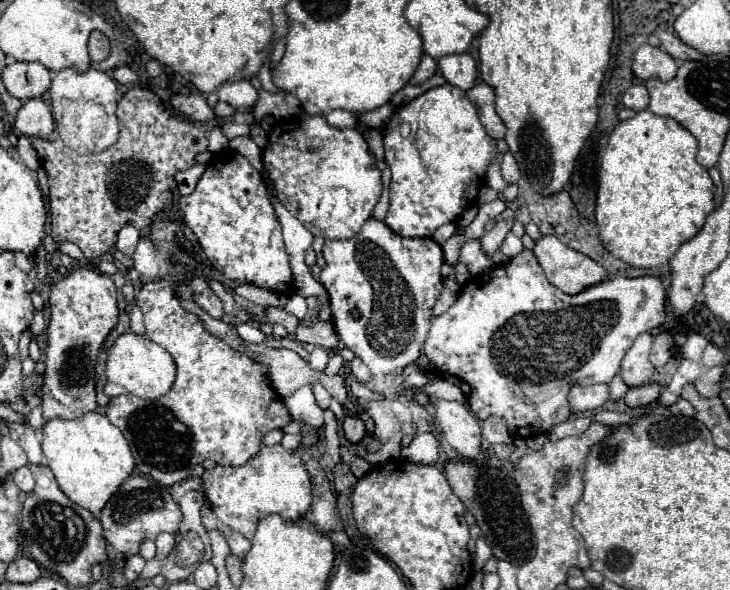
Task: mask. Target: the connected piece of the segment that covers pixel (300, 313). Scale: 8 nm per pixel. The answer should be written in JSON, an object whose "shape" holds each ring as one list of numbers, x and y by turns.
{"shape":[[291,294,291,296,289,296,289,300,285,302,283,310,287,310,289,314,293,314,293,316,297,316,297,318,301,320,301,318,305,316,305,312,307,312,305,298,301,298,301,296,297,296,297,294]]}

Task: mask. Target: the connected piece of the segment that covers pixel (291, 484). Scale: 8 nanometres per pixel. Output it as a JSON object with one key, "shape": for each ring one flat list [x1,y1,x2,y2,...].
{"shape":[[281,444,263,446,255,458,251,458,247,464,243,464,239,468,215,466,213,470,207,470,203,474,203,480,205,480,205,492,207,492,209,500,213,502,213,510,219,516,219,520,223,524,227,524,229,528,241,532,247,538,251,538,255,534,257,522,261,518,265,518,267,514,277,512,287,520,295,520,311,506,311,478,309,478,307,468,303,466,301,454,299,454,299,450,287,450]]}

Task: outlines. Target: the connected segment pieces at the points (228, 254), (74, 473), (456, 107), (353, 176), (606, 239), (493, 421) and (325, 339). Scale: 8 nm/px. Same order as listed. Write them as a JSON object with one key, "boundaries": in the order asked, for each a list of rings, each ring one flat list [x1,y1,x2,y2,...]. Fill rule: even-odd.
{"boundaries":[[[235,154,219,168,215,164,207,166,195,192,179,198,179,208,211,266,231,282,249,282,279,294,293,290,289,252,285,252,281,240,281,224,277,224,269,190,261,180,261,172,245,156]],[[85,412,75,420,53,418,43,426,43,464,55,474,55,480,73,504,99,514,119,484,133,472,129,442,105,414]],[[449,82,429,88,393,114,385,132,384,148,385,162,393,176,391,204,385,224,395,234,405,238,431,238,439,226,443,226,445,222,455,222,461,212,477,198,489,166,499,156,497,142,487,136,483,124,479,122,479,112,469,100,467,92,459,90],[402,125,405,125,405,137,400,129]],[[309,116,301,120,293,130,281,134,275,144,269,144,263,152,263,164,269,170,273,186,277,188,277,200,297,214,297,218,315,234,325,240,349,240,363,222,371,218,373,208,381,196,381,174,373,164,363,136,353,128,333,128,323,116]],[[649,110,637,112,635,118,621,122,599,158,598,188,595,200,595,222,599,238,609,254,637,268,663,268,675,256,677,248,693,238,713,204,713,182,707,168,697,164,697,140,691,132,671,118,657,116]],[[487,418,481,422,481,428,483,428,483,438,489,444,501,444,511,438,507,422,503,418]],[[317,322,313,326,299,326,297,328,297,340,303,344,315,344,325,348,335,348,337,334,331,322]]]}

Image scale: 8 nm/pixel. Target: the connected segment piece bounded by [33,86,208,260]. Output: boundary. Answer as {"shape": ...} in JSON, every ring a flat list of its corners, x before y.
{"shape":[[133,86,129,88,121,100,117,102,117,120,119,120,119,138,115,144,105,148,105,152,93,154,77,154,69,148,61,138,45,140,35,138,33,148,41,158,41,166,49,174,49,194,47,194,47,208,51,220,51,236,55,242,71,240,75,242,85,258,93,260,101,254,109,252,115,244,117,232,123,224,133,224,147,232,147,226,157,210,161,210,169,200,175,188,173,174,195,164,195,156,207,150,208,140,202,123,190,120,177,120,171,116,165,106,161,104,159,96,151,88]]}

